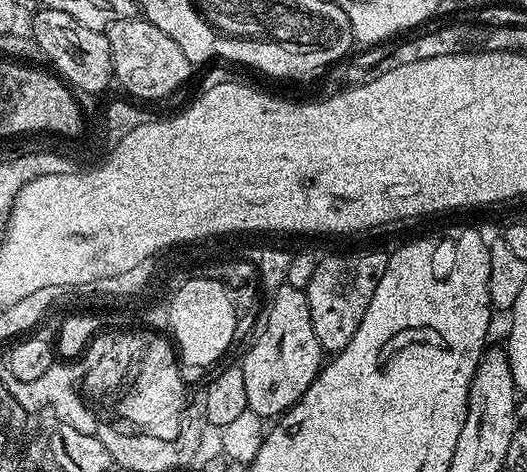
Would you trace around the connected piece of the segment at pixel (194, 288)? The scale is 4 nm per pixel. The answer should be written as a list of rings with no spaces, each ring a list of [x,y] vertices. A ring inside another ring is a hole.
[[[202,276],[183,283],[177,293],[177,302],[171,303],[171,328],[177,333],[172,341],[180,361],[186,367],[209,366],[219,361],[238,337],[237,322],[237,312],[228,299],[228,288],[220,278]]]

